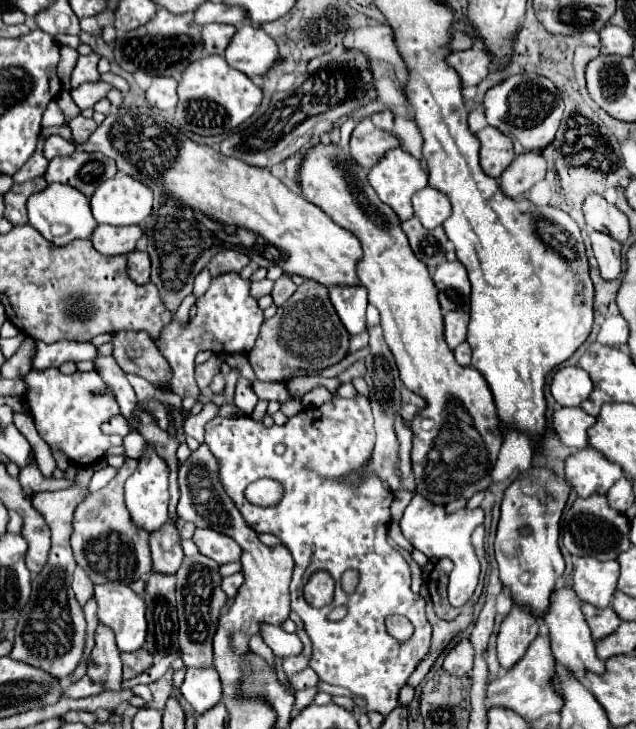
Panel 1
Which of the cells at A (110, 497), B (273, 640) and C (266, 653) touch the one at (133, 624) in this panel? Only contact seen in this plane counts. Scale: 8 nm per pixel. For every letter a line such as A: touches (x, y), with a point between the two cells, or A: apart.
A: touches (113, 582)
B: apart
C: apart

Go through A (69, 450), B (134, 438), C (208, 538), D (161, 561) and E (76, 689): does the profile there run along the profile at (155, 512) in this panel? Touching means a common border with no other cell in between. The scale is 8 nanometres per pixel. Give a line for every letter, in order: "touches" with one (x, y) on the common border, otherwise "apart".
A: apart
B: touches (144, 452)
C: apart
D: touches (160, 529)
E: apart

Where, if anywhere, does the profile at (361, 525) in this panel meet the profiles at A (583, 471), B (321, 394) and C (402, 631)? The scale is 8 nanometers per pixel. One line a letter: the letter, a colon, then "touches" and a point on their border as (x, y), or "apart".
A: apart
B: touches (320, 406)
C: touches (391, 634)

